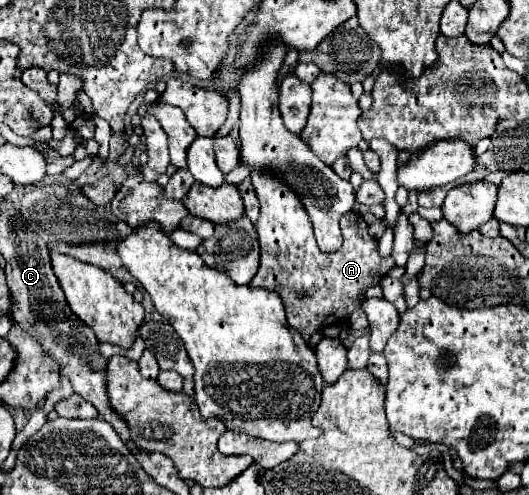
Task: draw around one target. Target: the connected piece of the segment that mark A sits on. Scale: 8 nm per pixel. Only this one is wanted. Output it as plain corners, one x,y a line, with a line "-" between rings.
252,169
250,177
260,199
260,217
254,225
260,241
260,269
250,281
250,287
276,291
282,297
288,325
306,341
314,331
346,323
350,313
364,303
366,289
380,283
394,267
394,259
380,257
378,243
368,233
368,224
354,211
346,213
340,221
344,237
342,249
334,253
320,251
310,217
298,195
270,171

